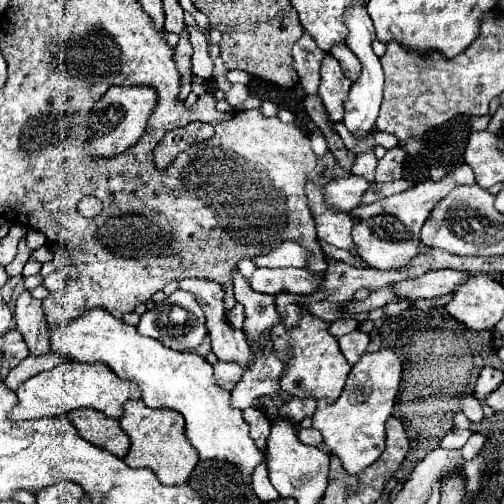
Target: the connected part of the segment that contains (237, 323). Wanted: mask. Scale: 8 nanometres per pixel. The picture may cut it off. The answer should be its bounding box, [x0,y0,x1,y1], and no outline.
[226,307,244,329]

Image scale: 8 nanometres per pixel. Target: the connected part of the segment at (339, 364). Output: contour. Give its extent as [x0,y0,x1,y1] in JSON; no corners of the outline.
[276,291,350,401]

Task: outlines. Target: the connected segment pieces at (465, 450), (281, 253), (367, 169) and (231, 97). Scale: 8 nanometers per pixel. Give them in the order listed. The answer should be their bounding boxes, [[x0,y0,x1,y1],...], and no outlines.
[[462,433,486,461],[252,241,310,267],[352,151,376,183],[226,85,248,109]]

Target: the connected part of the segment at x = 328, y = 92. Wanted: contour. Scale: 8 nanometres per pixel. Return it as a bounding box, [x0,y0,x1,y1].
[318,55,350,123]

